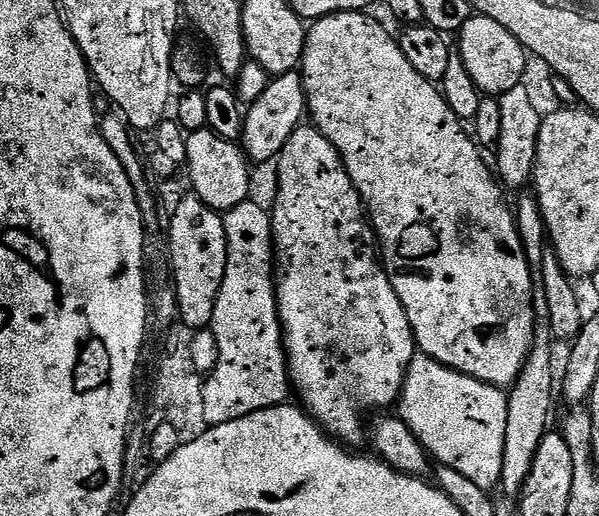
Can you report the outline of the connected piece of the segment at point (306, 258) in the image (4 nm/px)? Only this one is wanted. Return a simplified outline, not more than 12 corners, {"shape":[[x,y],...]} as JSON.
{"shape":[[317,127],[270,228],[290,381],[327,436],[416,354],[373,226]]}

